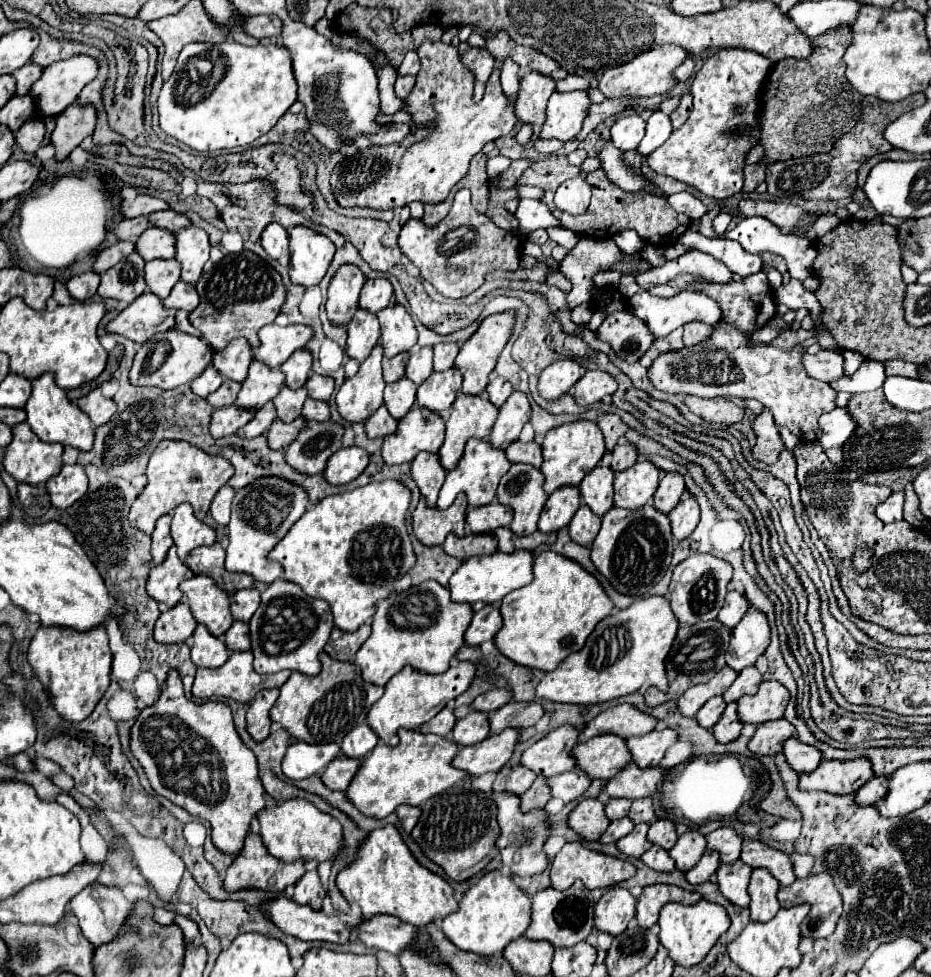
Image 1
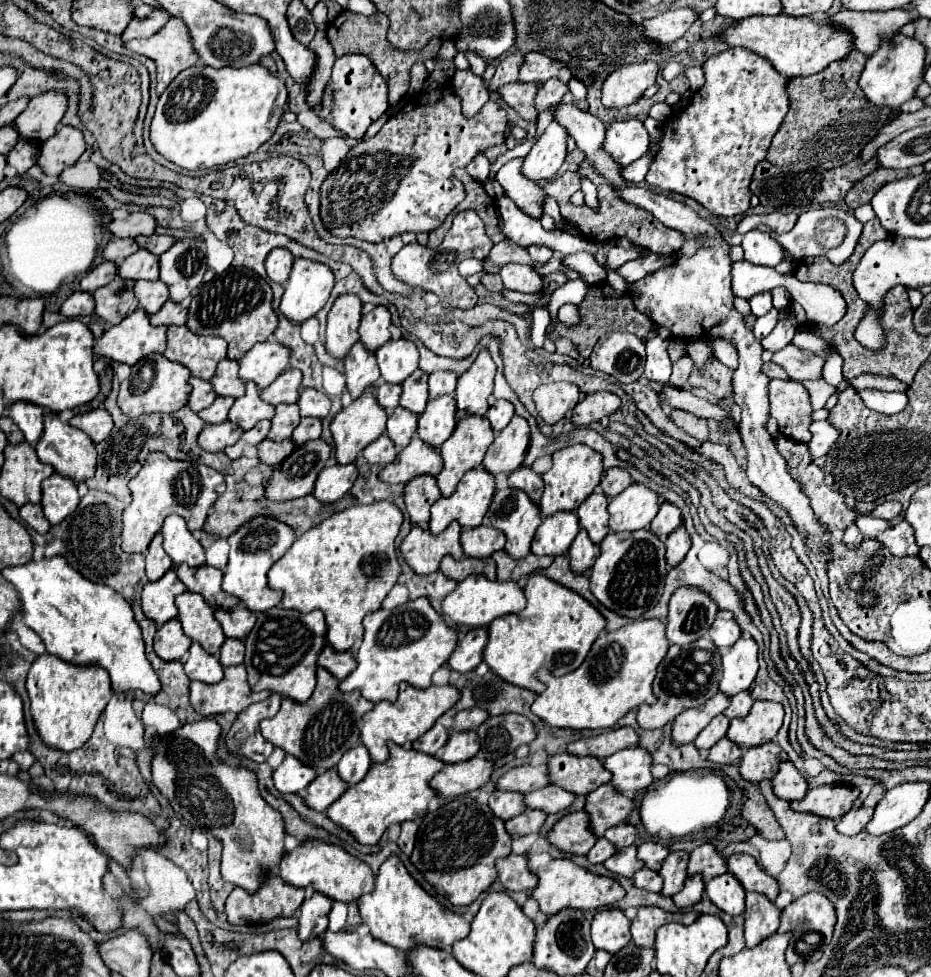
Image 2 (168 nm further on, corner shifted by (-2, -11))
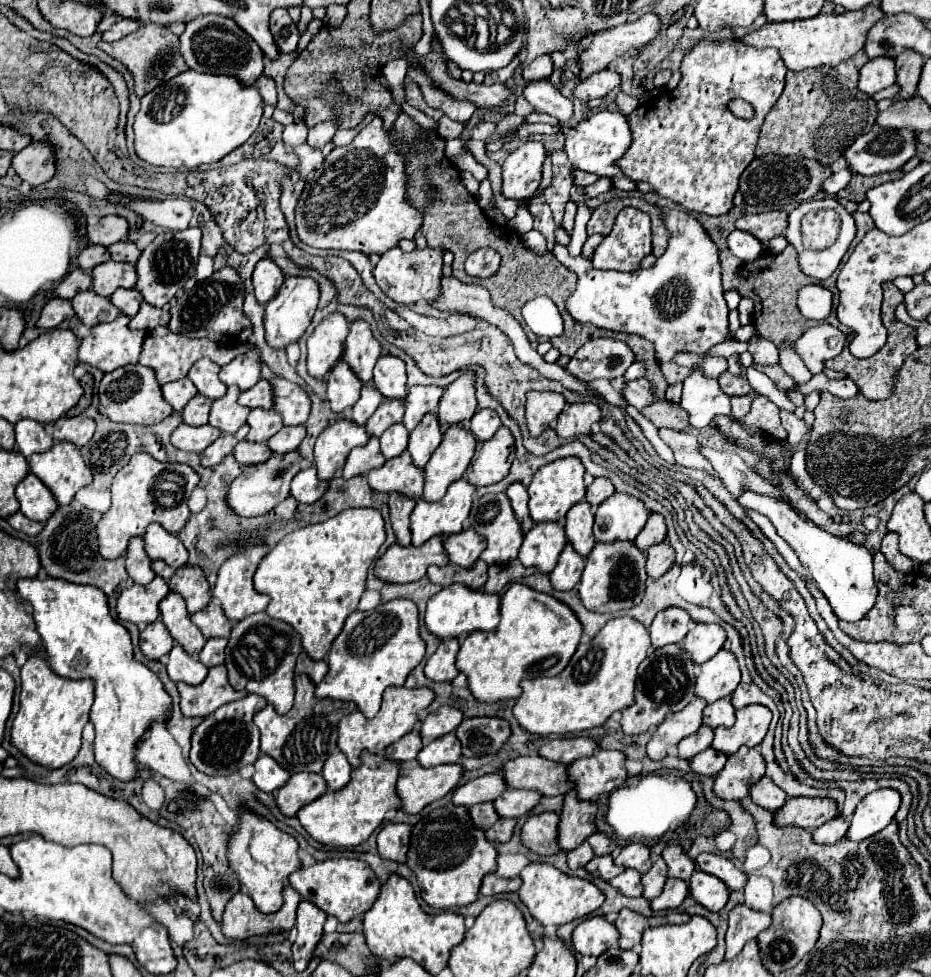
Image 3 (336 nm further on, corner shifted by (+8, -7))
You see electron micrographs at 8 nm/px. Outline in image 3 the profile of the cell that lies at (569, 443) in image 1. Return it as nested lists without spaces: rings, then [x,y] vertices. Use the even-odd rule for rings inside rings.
[[[576,456],[558,458],[546,466],[542,466],[534,480],[528,486],[530,494],[530,516],[534,522],[546,522],[546,520],[564,520],[566,512],[584,498],[586,484],[584,484],[584,466]]]

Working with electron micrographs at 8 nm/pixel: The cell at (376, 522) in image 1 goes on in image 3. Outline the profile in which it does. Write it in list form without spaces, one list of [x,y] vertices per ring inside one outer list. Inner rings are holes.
[[[348,508],[326,522],[310,524],[306,528],[298,528],[290,532],[284,540],[280,540],[260,562],[254,574],[254,588],[262,594],[270,596],[270,604],[266,614],[284,620],[296,628],[302,636],[302,646],[312,660],[324,660],[336,640],[338,632],[342,632],[344,620],[358,608],[360,596],[366,590],[366,576],[370,566],[376,560],[380,546],[386,540],[384,518],[376,508]]]

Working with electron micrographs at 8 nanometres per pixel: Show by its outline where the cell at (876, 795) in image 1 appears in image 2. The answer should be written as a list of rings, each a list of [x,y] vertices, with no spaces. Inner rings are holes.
[[[860,806],[858,810],[850,810],[848,814],[844,814],[836,822],[836,830],[844,836],[854,836],[864,830],[864,826],[872,818],[872,814],[874,814],[874,808],[868,808],[868,806]]]

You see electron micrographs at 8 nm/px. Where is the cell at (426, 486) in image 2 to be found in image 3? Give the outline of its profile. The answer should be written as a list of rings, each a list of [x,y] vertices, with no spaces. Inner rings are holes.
[[[392,492],[388,498],[388,506],[390,506],[390,520],[392,520],[392,528],[396,534],[396,542],[402,546],[410,544],[412,532],[410,532],[410,514],[414,510],[416,500],[408,498],[408,496],[400,496],[400,492]]]

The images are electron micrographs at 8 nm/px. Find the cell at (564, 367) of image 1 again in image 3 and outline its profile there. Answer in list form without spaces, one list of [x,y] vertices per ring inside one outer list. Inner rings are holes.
[[[528,392],[526,422],[532,436],[540,436],[562,412],[566,400],[558,392]]]

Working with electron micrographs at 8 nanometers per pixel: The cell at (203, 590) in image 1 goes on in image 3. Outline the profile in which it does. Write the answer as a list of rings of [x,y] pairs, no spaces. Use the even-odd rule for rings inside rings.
[[[170,592],[160,602],[160,612],[162,612],[162,622],[170,630],[172,638],[178,644],[182,644],[182,648],[190,656],[196,658],[204,648],[206,638],[202,636],[200,628],[190,620],[190,614],[186,610],[186,600],[180,594]]]

